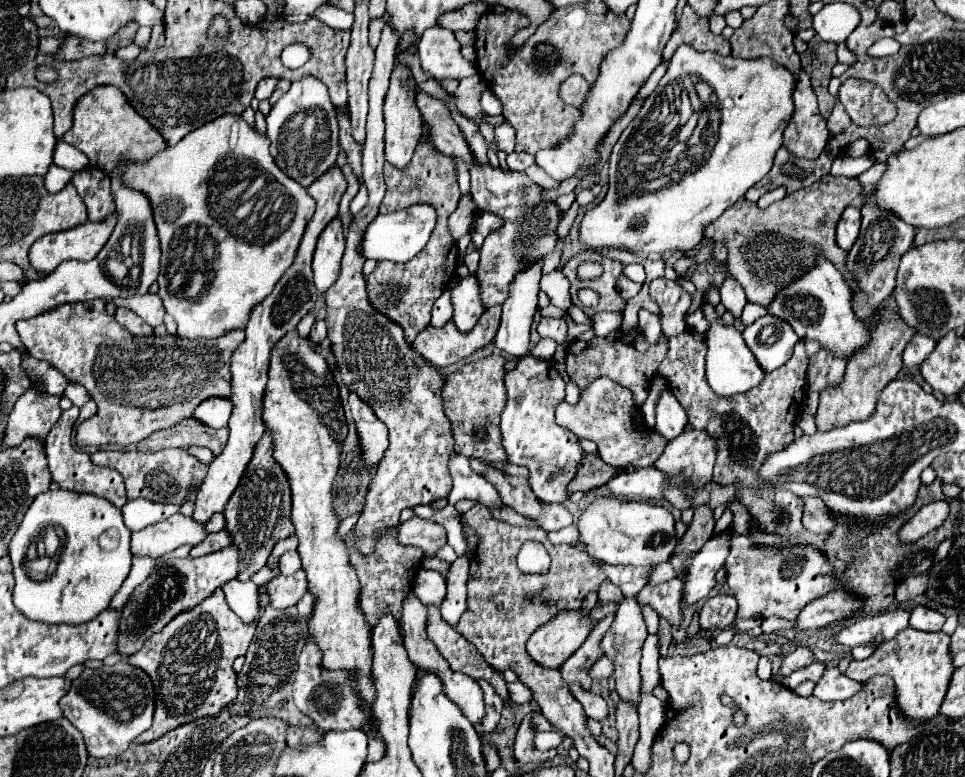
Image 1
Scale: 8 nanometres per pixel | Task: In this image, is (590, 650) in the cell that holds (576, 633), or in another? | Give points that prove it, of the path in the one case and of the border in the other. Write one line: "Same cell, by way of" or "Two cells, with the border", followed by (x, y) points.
Two cells, with the border (560, 669), (573, 655), (573, 652), (578, 650), (581, 644), (585, 642), (594, 625)

